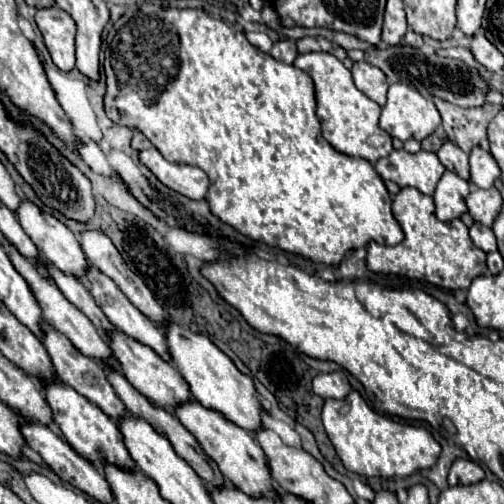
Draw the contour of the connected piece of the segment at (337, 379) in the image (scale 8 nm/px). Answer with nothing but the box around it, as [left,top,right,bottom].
[313,370,351,400]

